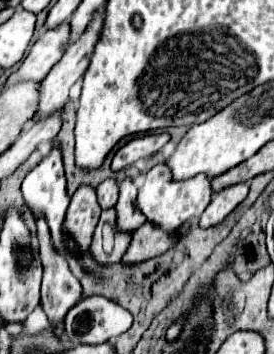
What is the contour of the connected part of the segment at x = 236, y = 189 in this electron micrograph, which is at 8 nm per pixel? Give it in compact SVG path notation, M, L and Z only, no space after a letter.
M235 183L229 185L221 191L215 193L215 197L211 199L211 205L203 211L199 225L201 227L211 227L217 225L219 221L223 221L223 217L227 217L227 213L231 213L231 209L235 209L249 193L249 183Z

